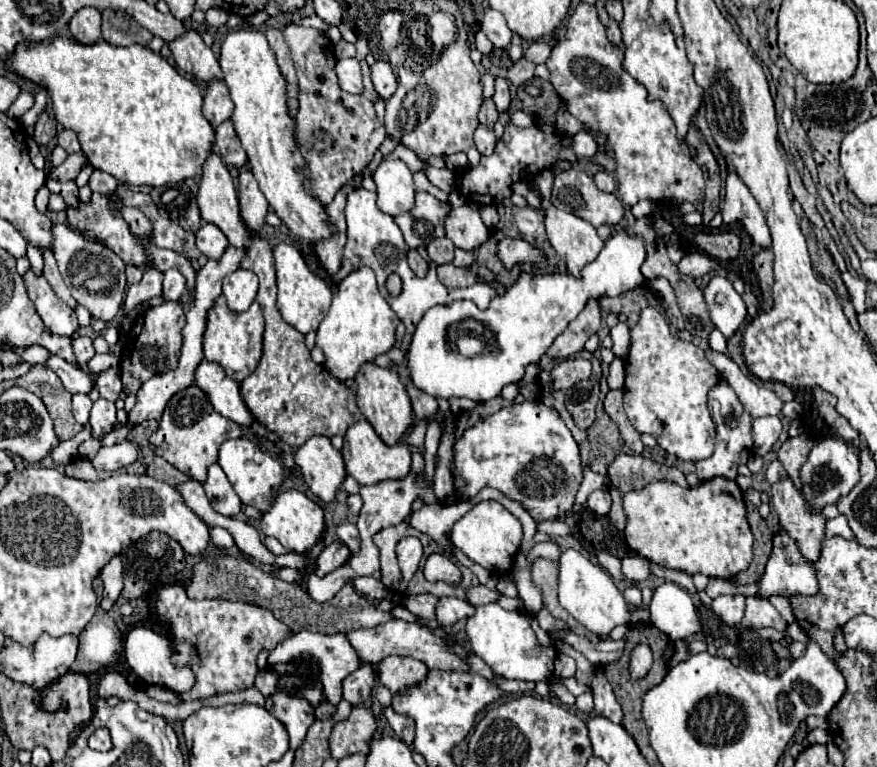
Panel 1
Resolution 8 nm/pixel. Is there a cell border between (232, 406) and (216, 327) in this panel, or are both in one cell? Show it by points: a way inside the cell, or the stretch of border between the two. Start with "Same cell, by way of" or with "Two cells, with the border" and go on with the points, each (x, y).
Two cells, with the border (204, 359), (219, 363), (227, 378), (234, 379), (234, 381), (240, 383)

